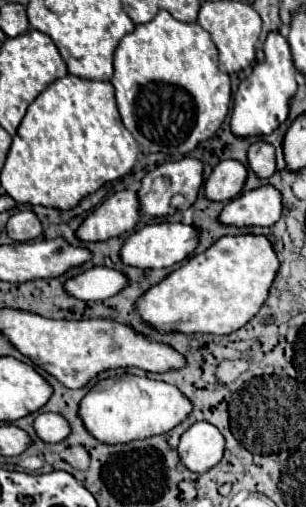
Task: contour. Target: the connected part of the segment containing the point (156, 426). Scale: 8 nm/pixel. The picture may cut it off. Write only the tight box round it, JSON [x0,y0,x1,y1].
[80,372,190,444]

